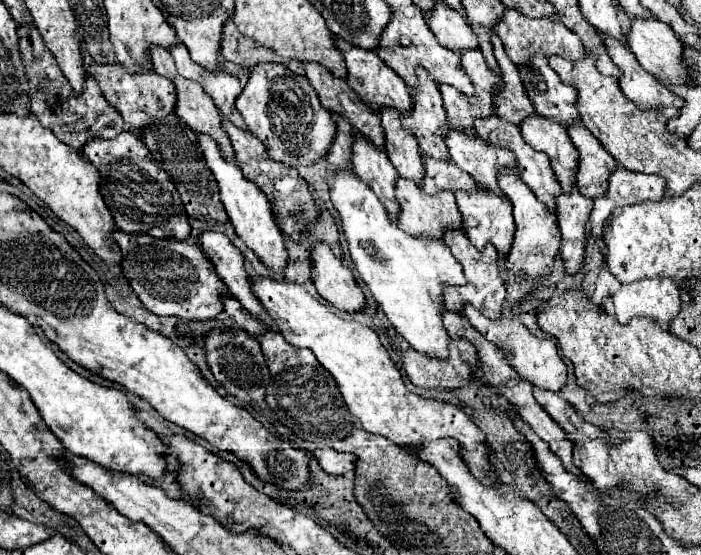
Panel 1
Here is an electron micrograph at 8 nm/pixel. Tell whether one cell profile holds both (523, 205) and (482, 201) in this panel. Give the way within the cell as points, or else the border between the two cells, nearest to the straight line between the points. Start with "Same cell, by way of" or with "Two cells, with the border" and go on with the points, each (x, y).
Two cells, with the border (505, 198), (508, 198), (511, 201), (513, 207), (513, 218), (515, 221), (514, 240), (510, 252), (507, 254), (507, 256), (505, 256), (505, 258)

